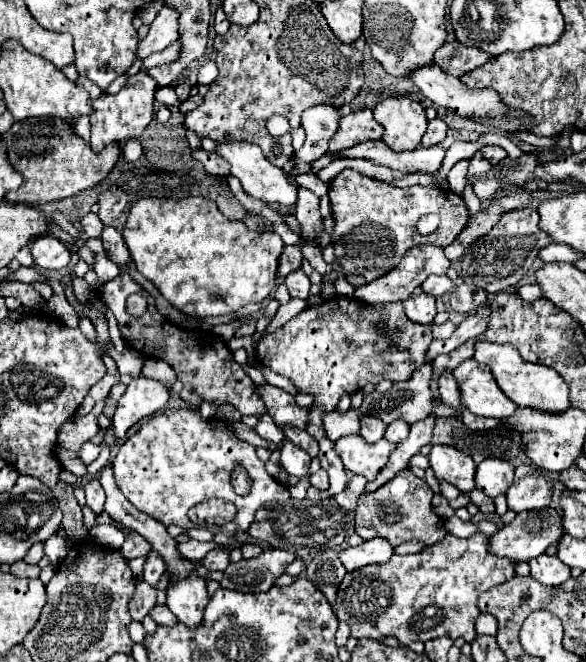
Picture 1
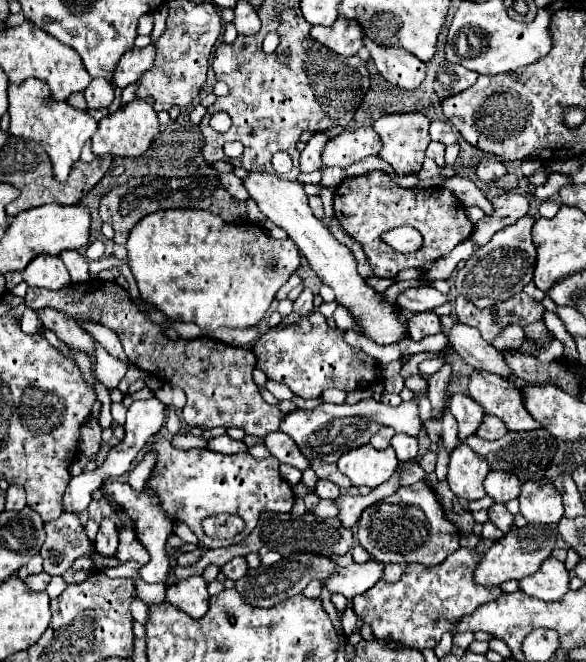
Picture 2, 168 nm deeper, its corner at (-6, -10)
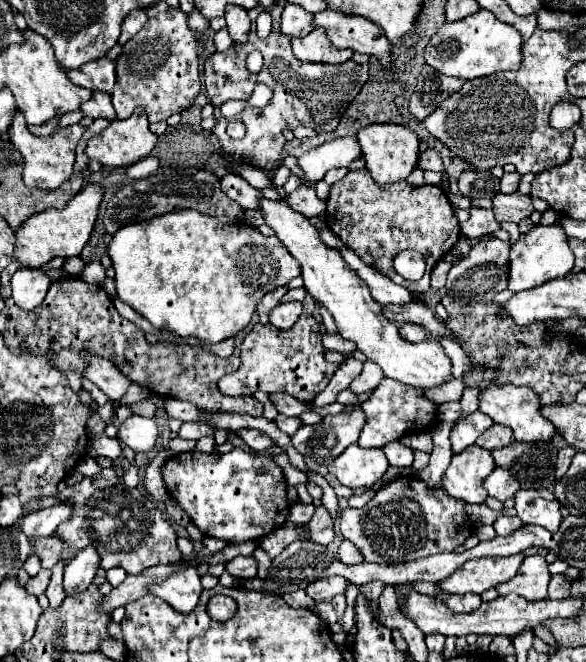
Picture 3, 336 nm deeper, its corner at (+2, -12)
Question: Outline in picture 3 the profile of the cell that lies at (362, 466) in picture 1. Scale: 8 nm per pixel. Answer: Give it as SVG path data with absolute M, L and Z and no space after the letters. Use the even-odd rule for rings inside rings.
M350 444L332 464L328 466L342 486L362 488L374 484L388 470L388 460L380 448L364 450L358 444Z

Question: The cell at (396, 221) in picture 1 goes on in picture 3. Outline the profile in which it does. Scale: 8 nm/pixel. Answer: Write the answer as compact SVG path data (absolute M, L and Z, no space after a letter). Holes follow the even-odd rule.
M366 168L352 170L340 182L330 186L326 216L328 216L328 228L332 228L332 232L336 232L336 236L348 248L352 248L368 266L374 266L376 270L380 270L386 276L394 274L392 260L400 250L406 250L406 248L418 250L426 258L424 278L420 282L408 282L396 274L396 284L408 288L412 294L424 294L430 290L430 272L432 272L434 264L456 246L458 234L460 234L460 224L454 216L454 210L452 210L446 194L440 190L440 186L424 184L424 186L416 188L416 186L410 186L408 182L396 182L396 184L388 184L388 186L380 188L380 186L376 186L376 182L372 180L372 176Z

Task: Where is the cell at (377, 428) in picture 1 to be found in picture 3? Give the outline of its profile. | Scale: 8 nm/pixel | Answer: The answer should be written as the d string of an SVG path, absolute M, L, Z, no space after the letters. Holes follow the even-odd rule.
M384 378L380 386L370 394L370 398L360 406L366 414L366 424L360 432L360 448L384 448L386 442L400 440L407 434L424 432L438 422L438 404L428 400L420 390L414 390L396 380Z

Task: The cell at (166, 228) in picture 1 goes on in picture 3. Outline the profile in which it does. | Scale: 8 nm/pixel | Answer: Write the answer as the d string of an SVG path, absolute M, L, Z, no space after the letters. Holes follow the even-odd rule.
M180 210L180 212L172 212L172 214L164 214L164 216L156 216L152 220L140 222L140 224L128 224L124 228L120 228L120 232L116 232L108 244L108 254L114 262L114 270L116 270L116 296L130 304L138 314L142 314L144 318L148 318L148 322L156 328L156 330L168 330L174 336L180 338L198 338L202 344L218 344L226 338L236 336L240 330L244 330L252 318L252 314L256 312L258 302L262 300L262 296L278 286L286 286L290 280L294 280L296 276L300 276L300 264L292 258L292 254L286 250L286 246L276 238L276 236L262 236L258 232L258 228L252 228L248 224L222 224L212 216L200 214L196 210Z

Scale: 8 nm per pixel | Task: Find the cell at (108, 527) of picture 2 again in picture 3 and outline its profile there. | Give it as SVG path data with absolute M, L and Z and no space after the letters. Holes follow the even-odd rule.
M84 548L76 554L76 558L70 560L70 564L64 568L64 594L72 596L72 594L80 594L84 592L92 578L98 572L100 564L100 556L96 552L96 548Z

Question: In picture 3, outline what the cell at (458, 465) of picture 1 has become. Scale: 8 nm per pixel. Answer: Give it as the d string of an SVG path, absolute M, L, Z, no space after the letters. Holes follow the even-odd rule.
M468 446L464 452L454 454L448 470L442 478L442 488L468 504L484 504L488 492L484 478L496 468L490 450L480 446Z

